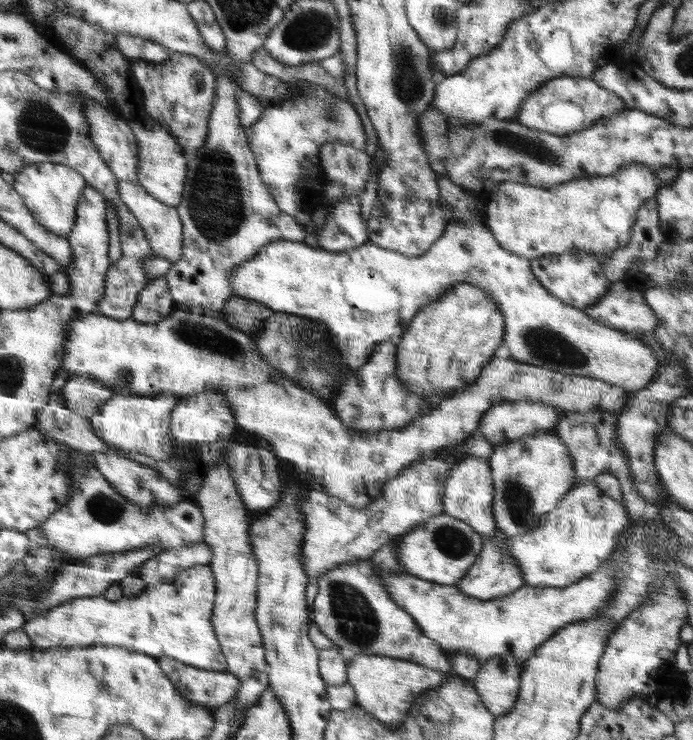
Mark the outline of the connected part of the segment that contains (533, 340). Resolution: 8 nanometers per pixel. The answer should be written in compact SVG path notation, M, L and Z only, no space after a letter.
M474 220L449 223L442 236L420 257L406 257L397 250L386 250L370 242L356 249L335 253L307 246L304 242L278 239L266 244L256 258L240 264L230 276L233 297L261 302L273 312L321 321L336 340L337 350L351 370L358 369L367 361L376 343L399 339L424 306L452 290L456 284L472 284L495 298L504 320L503 343L508 346L511 358L517 361L546 367L560 374L596 378L630 394L646 388L658 376L660 366L655 354L640 336L632 338L618 329L603 326L584 314L583 310L562 302L546 291L532 274L530 261L503 250L489 227Z

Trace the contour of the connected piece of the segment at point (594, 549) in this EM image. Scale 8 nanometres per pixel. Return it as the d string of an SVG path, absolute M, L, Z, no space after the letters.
M587 480L582 484L576 484L572 487L561 499L560 502L554 507L554 510L551 513L545 514L538 522L538 528L527 532L526 534L510 537L505 540L505 550L509 552L510 556L515 558L518 568L520 569L523 581L528 586L556 586L558 588L564 588L565 586L570 586L575 582L582 580L582 578L592 574L595 570L598 570L598 567L603 563L604 560L608 559L608 556L615 550L617 542L619 541L619 532L622 531L622 528L626 528L630 524L630 514L628 514L627 508L622 505L620 500L614 500L609 496L606 496L597 486L595 481Z

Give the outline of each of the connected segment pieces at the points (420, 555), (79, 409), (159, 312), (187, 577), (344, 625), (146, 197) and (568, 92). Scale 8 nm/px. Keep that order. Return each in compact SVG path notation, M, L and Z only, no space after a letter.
M439 514L401 535L397 557L409 575L442 585L454 585L474 564L484 544L484 536L474 531L466 522L448 514Z
M72 375L60 390L60 396L70 410L89 420L113 394L88 375Z
M165 276L148 280L133 306L133 320L138 323L156 324L170 316L174 306Z
M196 565L177 574L171 582L156 586L148 584L136 597L109 600L100 596L76 598L54 606L46 616L34 615L25 622L23 630L29 635L32 648L64 649L94 645L121 646L152 657L170 657L202 670L226 671L227 662L214 632L211 618L215 594L215 576L209 565Z
M370 561L341 564L314 583L318 584L318 594L310 607L312 622L344 652L386 656L452 672L448 655L435 640L422 634L414 618L390 598Z
M121 181L119 184L119 195L122 202L138 218L146 238L150 243L150 250L154 251L156 258L164 258L170 263L177 262L183 254L183 226L176 207L168 206L160 202L145 191L138 182Z
M565 76L545 81L540 88L525 98L520 110L512 119L531 129L567 135L584 130L596 121L626 108L626 103L616 93L603 89L591 78Z

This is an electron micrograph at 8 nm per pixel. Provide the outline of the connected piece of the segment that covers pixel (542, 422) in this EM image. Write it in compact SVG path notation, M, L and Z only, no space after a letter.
M505 401L490 407L480 418L476 432L494 446L505 445L511 441L522 439L528 434L541 430L549 432L558 430L559 412L551 404L534 401Z

